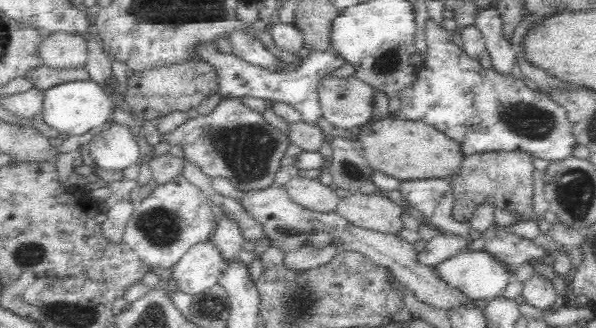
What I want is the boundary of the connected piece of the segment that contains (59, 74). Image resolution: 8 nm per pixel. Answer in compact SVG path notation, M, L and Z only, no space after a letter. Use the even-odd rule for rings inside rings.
M42 63L31 69L25 78L37 88L46 90L64 82L91 80L87 67L87 64L82 64L77 67L60 68Z

